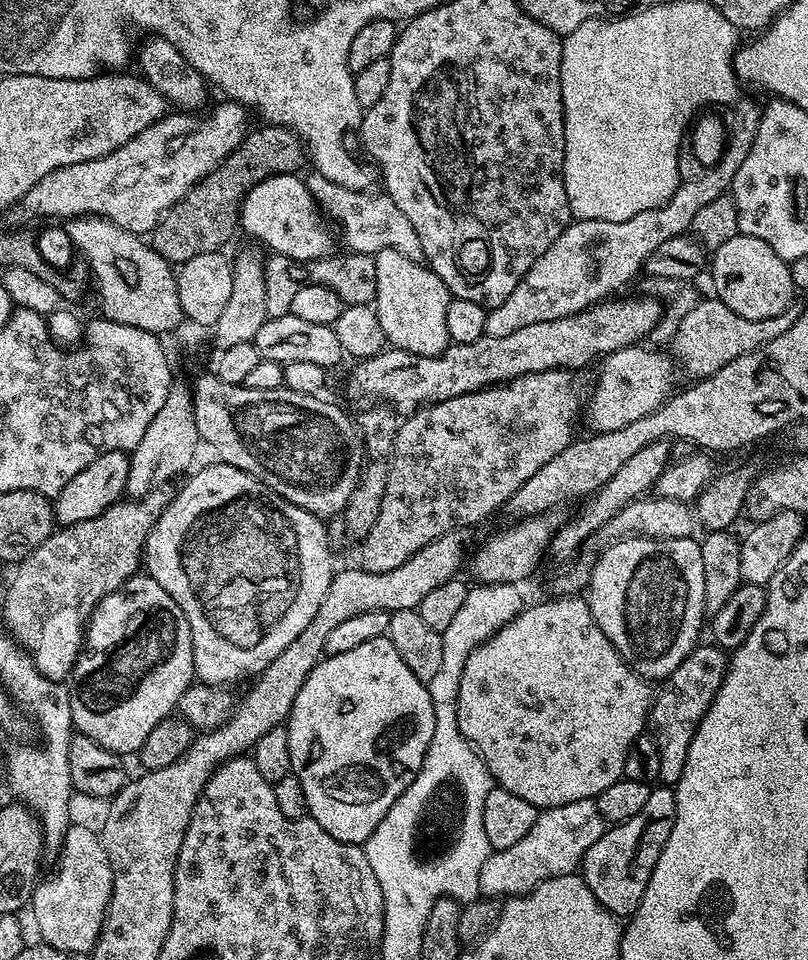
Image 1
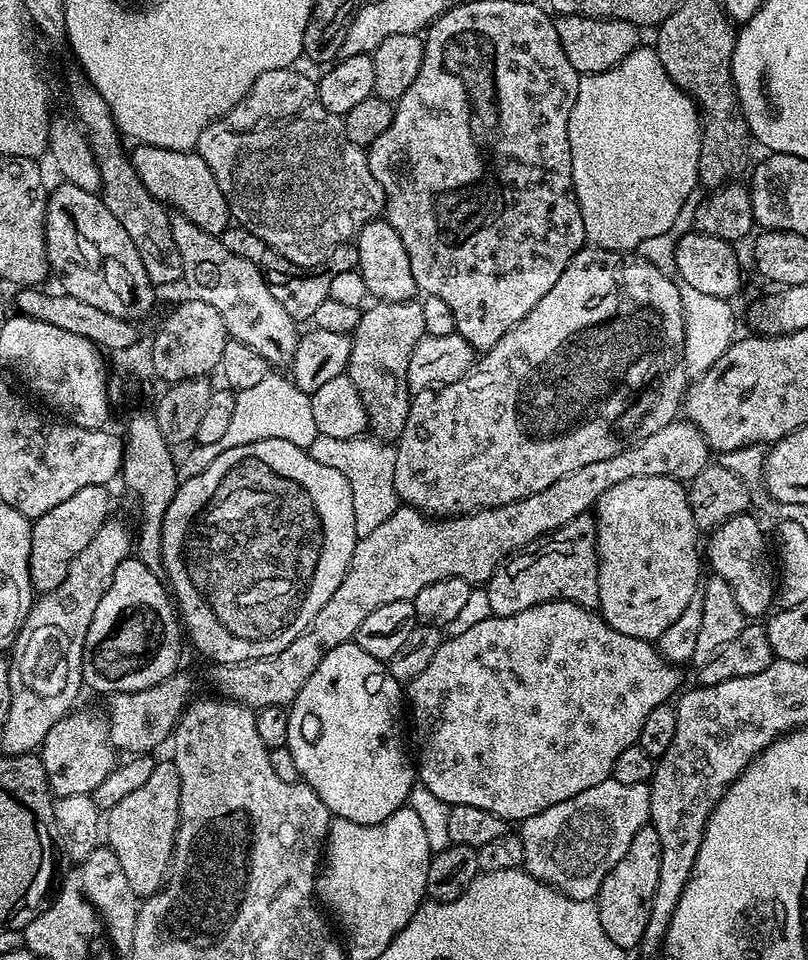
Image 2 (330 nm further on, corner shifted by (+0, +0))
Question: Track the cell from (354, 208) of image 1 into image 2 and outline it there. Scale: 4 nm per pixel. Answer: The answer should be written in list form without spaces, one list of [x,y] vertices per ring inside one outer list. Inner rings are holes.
[[[295,67],[266,70],[266,74],[259,76],[252,89],[244,95],[242,102],[235,104],[225,116],[215,120],[210,126],[206,126],[206,130],[202,130],[194,151],[202,157],[206,166],[210,166],[210,174],[214,174],[214,179],[218,181],[218,190],[222,190],[228,203],[231,219],[239,227],[262,238],[262,242],[266,242],[279,256],[284,256],[290,263],[303,268],[317,268],[328,257],[329,252],[333,252],[340,244],[355,241],[362,226],[366,226],[384,212],[384,191],[382,186],[378,186],[374,174],[370,174],[367,151],[354,142],[350,142],[350,138],[346,138],[343,119],[330,114],[330,110],[326,110],[326,106],[322,106],[316,89],[317,81],[296,71]]]

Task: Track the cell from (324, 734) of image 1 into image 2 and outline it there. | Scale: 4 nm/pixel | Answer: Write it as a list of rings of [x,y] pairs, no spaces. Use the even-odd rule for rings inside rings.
[[[349,642],[334,646],[334,650],[318,662],[314,674],[306,678],[306,686],[302,686],[292,701],[288,708],[290,730],[286,746],[290,754],[294,754],[294,766],[298,766],[300,780],[322,798],[333,817],[359,824],[377,824],[390,818],[394,810],[407,805],[418,772],[400,737],[400,700],[402,704],[401,681],[389,674],[387,663],[370,658],[366,650]]]

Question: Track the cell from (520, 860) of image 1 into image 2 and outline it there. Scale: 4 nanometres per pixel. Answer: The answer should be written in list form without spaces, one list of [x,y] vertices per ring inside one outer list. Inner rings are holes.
[[[611,778],[598,782],[598,786],[590,786],[590,790],[582,790],[582,794],[574,794],[574,798],[523,820],[518,828],[526,853],[523,869],[564,896],[595,900],[602,878],[630,850],[634,834],[649,823],[649,814],[648,784],[622,786],[622,782]]]

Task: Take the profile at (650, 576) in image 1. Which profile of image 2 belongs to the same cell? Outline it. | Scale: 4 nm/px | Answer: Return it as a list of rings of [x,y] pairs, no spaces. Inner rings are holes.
[[[643,476],[642,478],[626,478],[626,482],[618,482],[618,486],[610,486],[610,490],[606,490],[606,494],[602,494],[600,499],[594,505],[594,515],[596,518],[596,561],[600,563],[598,566],[598,594],[600,595],[600,606],[598,609],[599,615],[604,617],[604,620],[614,630],[618,630],[622,634],[630,634],[639,640],[650,640],[653,642],[659,641],[660,635],[668,629],[673,622],[678,622],[678,614],[682,614],[682,610],[686,610],[686,606],[690,606],[690,598],[694,598],[698,594],[698,589],[702,584],[702,575],[700,576],[700,564],[702,568],[702,548],[696,545],[696,536],[698,537],[698,529],[694,522],[694,514],[690,514],[690,502],[688,501],[688,489],[681,481],[671,480],[668,476]]]

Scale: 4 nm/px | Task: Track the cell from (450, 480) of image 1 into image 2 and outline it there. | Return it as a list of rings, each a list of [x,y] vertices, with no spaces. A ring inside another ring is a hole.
[[[585,246],[578,254],[574,254],[566,270],[562,270],[562,278],[554,282],[554,286],[540,299],[538,306],[534,306],[534,310],[530,310],[530,314],[526,314],[522,322],[502,334],[496,345],[475,361],[472,371],[458,378],[458,382],[427,388],[411,397],[412,405],[408,411],[406,426],[395,445],[394,490],[407,507],[416,508],[425,516],[433,518],[462,516],[465,512],[480,512],[483,508],[497,508],[510,502],[518,502],[522,498],[530,498],[530,494],[538,494],[546,490],[546,486],[554,486],[558,478],[566,478],[566,474],[574,474],[574,470],[582,470],[582,466],[590,466],[590,462],[614,458],[614,454],[618,454],[623,448],[662,430],[662,426],[677,419],[684,403],[685,391],[683,306],[677,281],[639,254]]]

